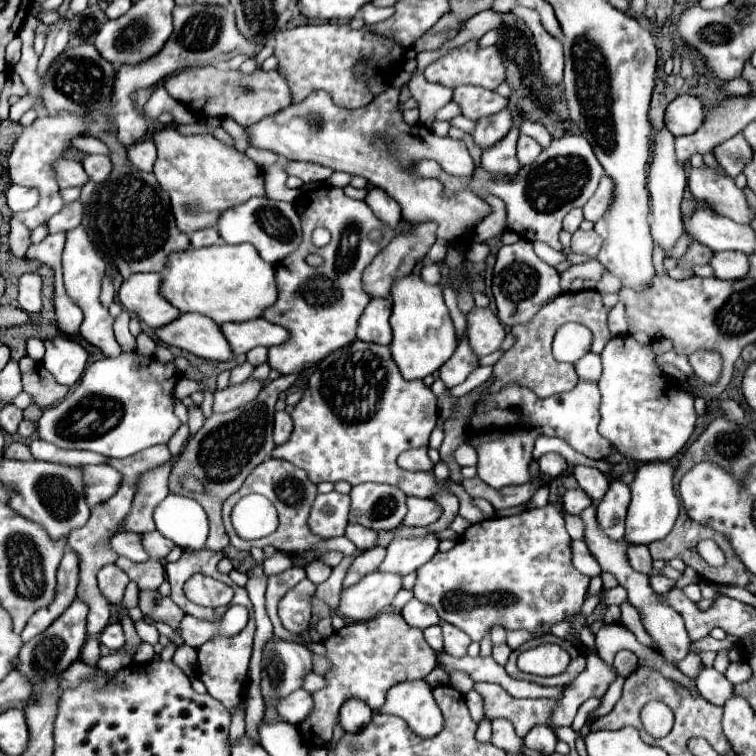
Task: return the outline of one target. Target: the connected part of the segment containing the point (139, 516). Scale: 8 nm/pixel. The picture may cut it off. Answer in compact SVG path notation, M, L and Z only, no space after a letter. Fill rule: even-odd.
M165 462L163 466L151 468L149 472L143 472L143 476L139 476L131 512L117 528L117 534L119 532L143 534L156 529L153 524L153 510L169 494L169 488L167 488L169 470L171 470L171 462Z

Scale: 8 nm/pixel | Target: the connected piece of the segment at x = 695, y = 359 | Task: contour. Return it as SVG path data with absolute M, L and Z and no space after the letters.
M697 350L689 354L689 364L693 366L695 374L705 380L707 384L715 384L721 374L721 356L719 352L711 350Z

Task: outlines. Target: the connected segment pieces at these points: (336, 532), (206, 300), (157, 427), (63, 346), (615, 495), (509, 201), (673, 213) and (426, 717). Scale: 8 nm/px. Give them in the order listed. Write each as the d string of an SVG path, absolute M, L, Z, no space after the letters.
M335 490L329 494L319 494L311 506L309 528L323 538L343 536L347 528L347 512L349 496Z
M215 244L205 248L187 248L183 252L173 252L167 256L167 268L161 274L161 286L159 292L169 300L179 312L197 312L203 316L209 316L213 322L243 322L261 316L261 312L271 306L277 298L275 288L275 270L271 264L261 260L261 256L255 252L251 244Z
M121 354L93 362L81 382L37 420L37 434L65 450L91 450L109 458L127 458L143 448L167 444L179 428L173 414L173 386L179 378L175 364L161 364L157 358Z
M61 336L45 340L43 344L45 344L43 366L53 374L53 378L65 386L77 384L85 370L89 352L79 342Z
M613 476L607 494L603 496L601 504L597 506L597 522L609 538L623 540L629 498L631 498L629 486L621 480L621 476Z
M563 136L559 140L553 140L551 146L541 152L535 164L521 168L515 176L493 176L485 172L483 168L479 168L469 180L443 176L441 182L445 184L447 196L451 196L463 186L469 186L471 190L475 190L477 196L483 196L483 194L499 196L507 206L509 230L517 232L529 242L545 242L553 250L561 252L563 250L563 244L559 242L561 220L573 208L585 206L585 202L595 194L601 176L603 176L603 166L591 152L591 144L587 144L583 136Z
M663 128L659 134L655 134L653 158L651 158L651 168L649 168L649 184L647 184L649 194L651 194L651 212L653 212L651 214L651 236L653 236L655 246L659 246L667 258L683 234L679 206L681 206L685 184L687 184L685 170L677 164L673 142L675 142L675 136L671 136L671 132L667 128Z
M423 678L395 684L387 692L387 702L383 704L381 710L403 718L409 724L409 728L419 736L435 736L441 730L441 712L439 712L439 706L435 704L435 698L433 698L433 686L429 686Z

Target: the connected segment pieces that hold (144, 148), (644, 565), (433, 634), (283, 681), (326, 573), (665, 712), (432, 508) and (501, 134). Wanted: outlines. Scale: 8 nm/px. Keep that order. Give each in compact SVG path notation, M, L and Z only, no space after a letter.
M141 140L141 142L135 142L131 146L127 146L127 158L133 166L137 166L139 170L143 172L151 172L153 168L153 162L157 158L157 150L155 150L155 144L151 140Z
M629 544L629 548L627 548L627 554L629 554L629 564L637 570L637 572L641 572L641 574L651 574L651 570L653 570L653 566L651 566L651 554L649 554L649 550L647 548L631 548L631 544Z
M429 626L427 630L423 630L427 644L435 650L435 652L443 652L443 640L441 640L441 626Z
M273 636L271 640L267 640L265 648L263 648L263 670L261 670L261 692L265 698L265 720L281 720L275 712L275 702L283 696L287 696L289 692L301 688L303 676L307 672L311 672L311 652L305 646L299 646L297 642L291 640L283 640Z
M318 559L309 563L305 567L305 570L307 578L310 579L315 585L319 585L329 578L332 568Z
M653 700L641 710L641 722L650 736L662 738L671 731L674 724L674 714L667 704Z
M407 496L407 516L403 520L403 526L429 526L439 520L443 514L441 504L437 504L431 498L417 498Z
M507 108L503 112L499 112L499 116L489 116L487 120L477 120L477 126L473 132L473 142L479 148L487 150L507 136L507 132L511 130L511 124L513 124L513 120L511 120L511 114Z

